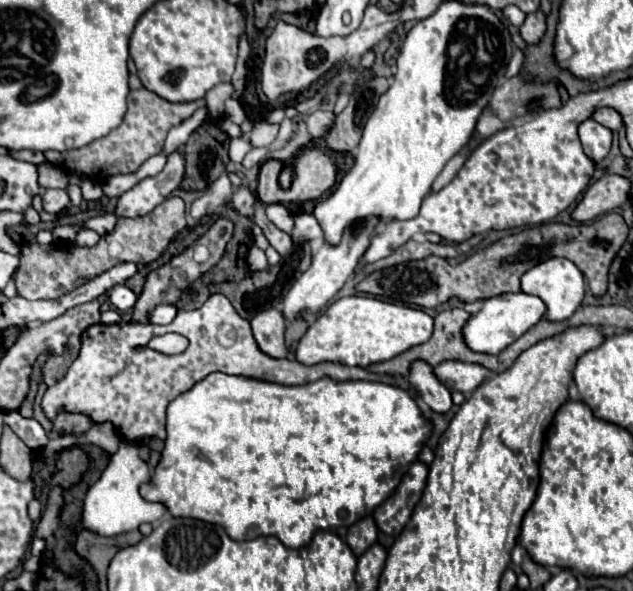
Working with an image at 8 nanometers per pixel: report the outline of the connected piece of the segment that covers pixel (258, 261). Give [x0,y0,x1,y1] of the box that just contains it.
[246,246,268,271]

